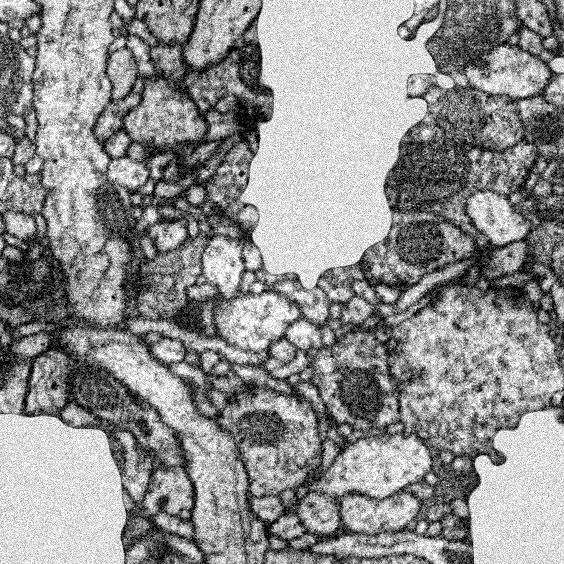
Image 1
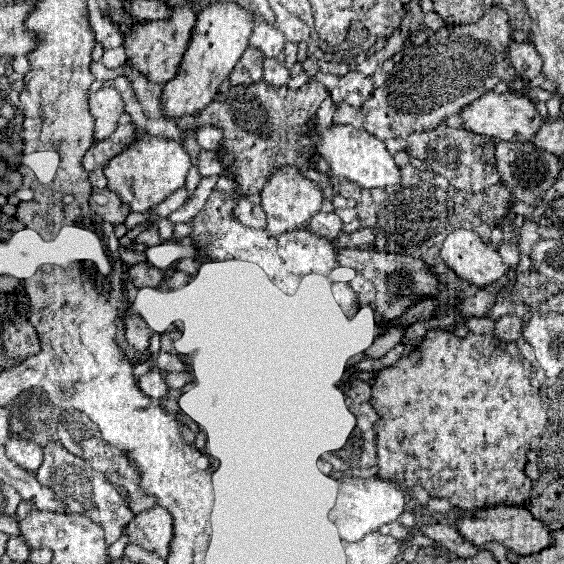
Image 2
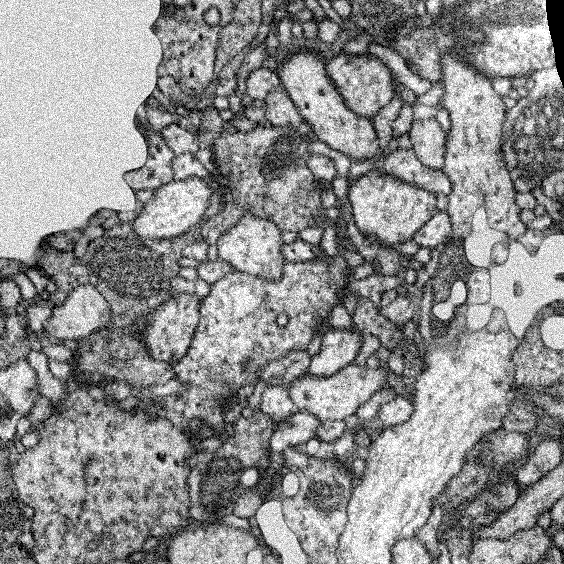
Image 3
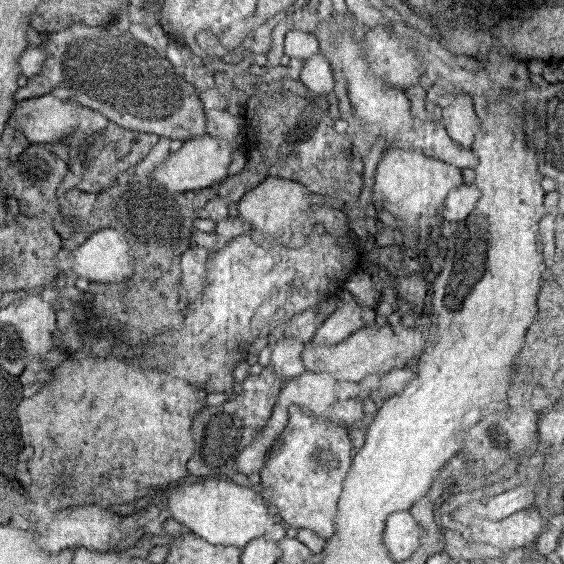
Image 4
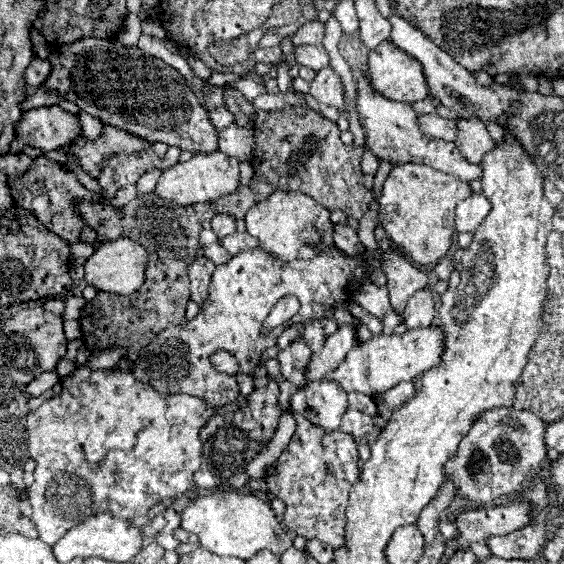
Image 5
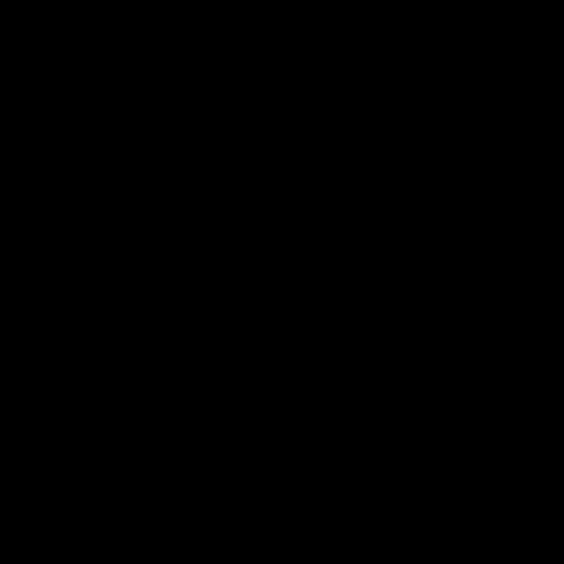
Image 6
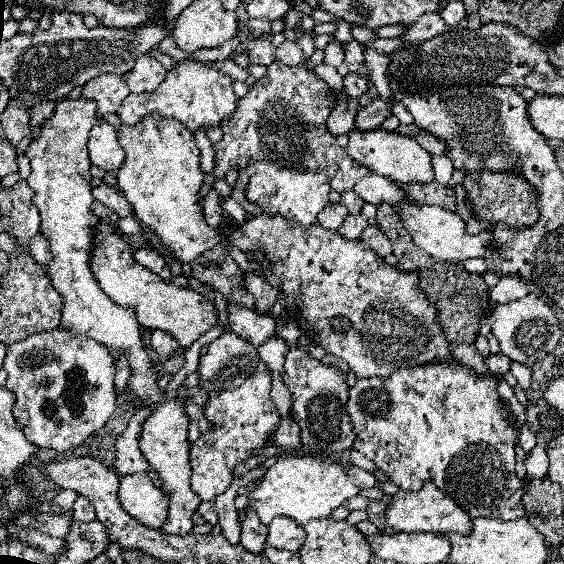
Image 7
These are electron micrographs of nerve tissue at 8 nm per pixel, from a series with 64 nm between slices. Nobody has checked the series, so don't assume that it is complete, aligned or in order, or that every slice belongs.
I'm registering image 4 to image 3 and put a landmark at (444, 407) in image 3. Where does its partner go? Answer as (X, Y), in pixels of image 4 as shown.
(452, 382)

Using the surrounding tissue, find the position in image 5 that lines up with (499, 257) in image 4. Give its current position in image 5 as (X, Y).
(507, 270)

